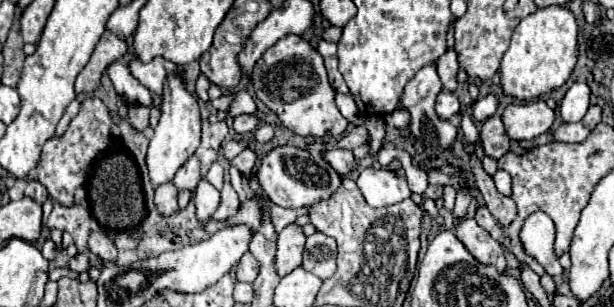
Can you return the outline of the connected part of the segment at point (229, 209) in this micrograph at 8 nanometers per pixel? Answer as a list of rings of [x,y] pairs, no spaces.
[[[228,181],[224,183],[224,187],[222,187],[220,195],[222,195],[222,201],[220,201],[218,211],[212,215],[212,219],[214,219],[214,221],[226,221],[226,219],[234,217],[234,215],[238,213],[238,209],[240,209],[238,193],[234,191],[234,187],[232,187]]]

